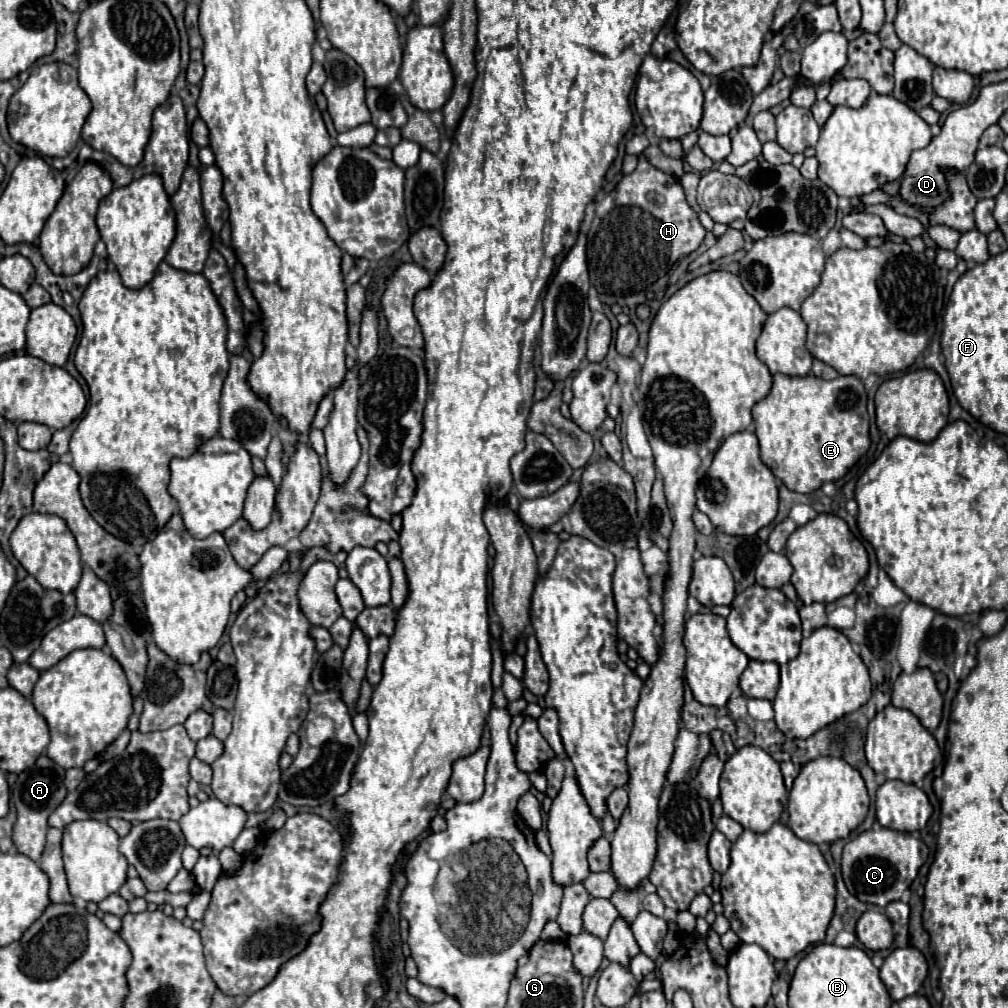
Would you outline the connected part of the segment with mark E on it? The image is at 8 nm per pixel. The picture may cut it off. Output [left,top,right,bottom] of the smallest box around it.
[752,374,870,492]

